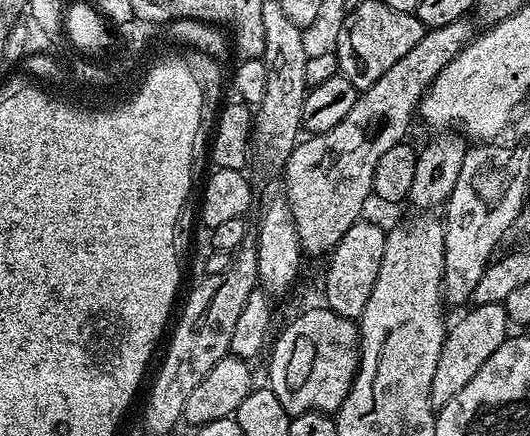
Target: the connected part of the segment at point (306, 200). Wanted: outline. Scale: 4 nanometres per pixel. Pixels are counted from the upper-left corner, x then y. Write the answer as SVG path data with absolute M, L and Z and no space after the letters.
M469 17L452 20L452 24L431 26L420 44L410 51L376 84L359 93L356 104L336 128L328 128L323 134L303 137L288 156L284 179L284 197L296 224L298 239L307 255L329 255L344 232L363 217L362 209L372 198L372 176L376 172L376 160L407 136L410 120L415 118L422 97L440 76L440 72L471 41Z

